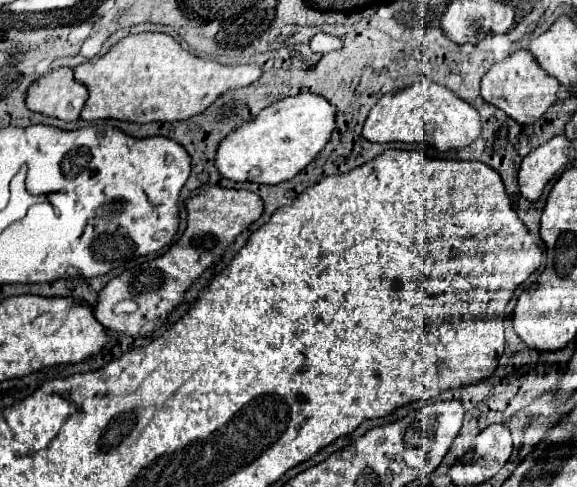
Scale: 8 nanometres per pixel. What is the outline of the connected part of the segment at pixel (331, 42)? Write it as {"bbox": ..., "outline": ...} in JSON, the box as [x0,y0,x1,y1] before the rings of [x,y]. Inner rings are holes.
{"bbox":[310,32,342,54],"outline":[[[318,32],[318,34],[310,40],[310,48],[312,48],[312,52],[326,54],[326,52],[332,52],[332,50],[342,48],[342,40],[336,38],[336,36],[330,36],[330,34]]]}

